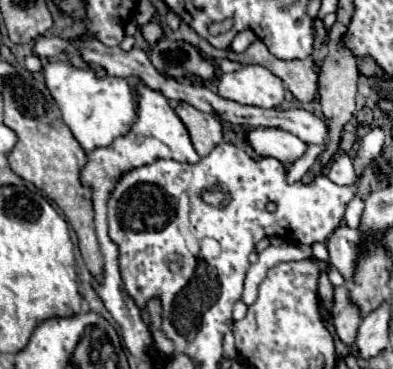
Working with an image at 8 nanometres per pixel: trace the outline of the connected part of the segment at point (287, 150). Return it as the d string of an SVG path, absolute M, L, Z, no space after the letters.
M279 128L251 129L245 133L245 141L253 147L255 155L275 157L277 161L281 161L285 171L307 151L307 143Z

